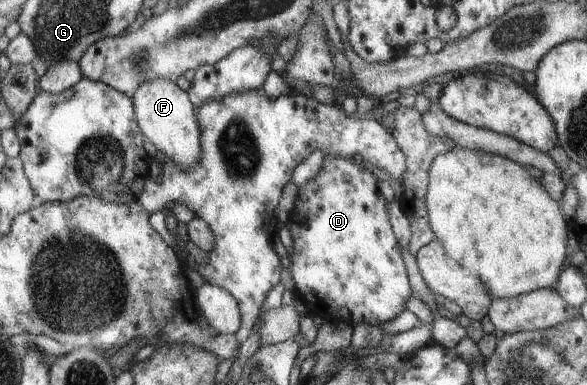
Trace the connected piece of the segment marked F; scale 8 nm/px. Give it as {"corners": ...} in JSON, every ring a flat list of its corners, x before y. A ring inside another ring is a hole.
{"corners":[[153,77,143,79,133,91,131,99,136,123,146,140,174,165,190,170,200,159,200,125,187,92,179,89,171,79]]}

